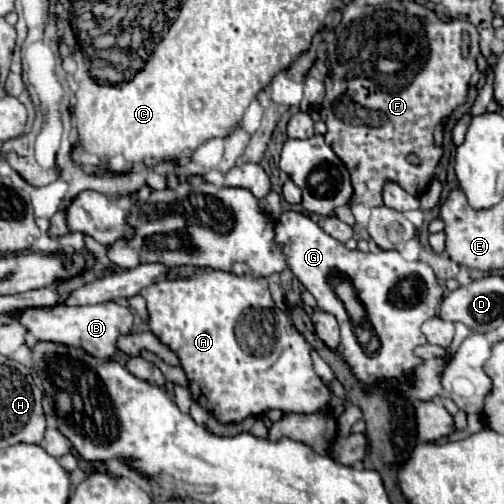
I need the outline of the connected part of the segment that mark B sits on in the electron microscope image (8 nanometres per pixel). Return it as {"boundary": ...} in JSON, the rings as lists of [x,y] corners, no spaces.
{"boundary":[[[100,303],[100,305],[84,305],[84,307],[70,307],[70,305],[56,305],[56,311],[40,311],[40,309],[16,309],[18,323],[24,323],[26,331],[36,337],[38,341],[56,341],[68,347],[84,347],[96,359],[112,359],[116,351],[118,335],[130,333],[132,327],[132,313],[128,307],[118,303]]]}

